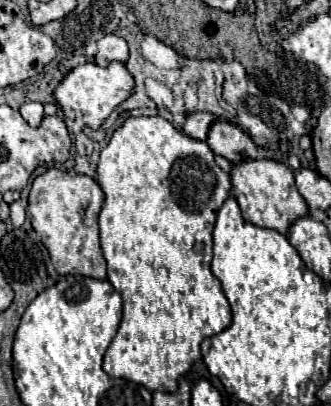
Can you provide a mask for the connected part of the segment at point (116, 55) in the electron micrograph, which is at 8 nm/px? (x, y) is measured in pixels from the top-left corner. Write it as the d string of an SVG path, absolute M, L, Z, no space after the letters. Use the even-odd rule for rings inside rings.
M104 35L98 41L98 53L96 53L96 63L98 65L108 65L112 61L124 63L128 59L128 45L122 37L118 35Z

